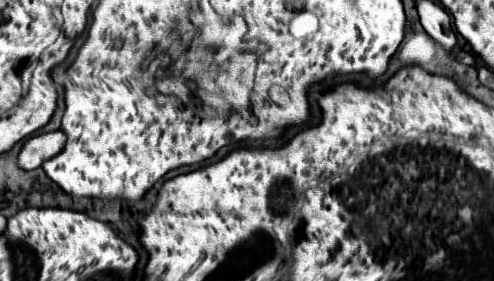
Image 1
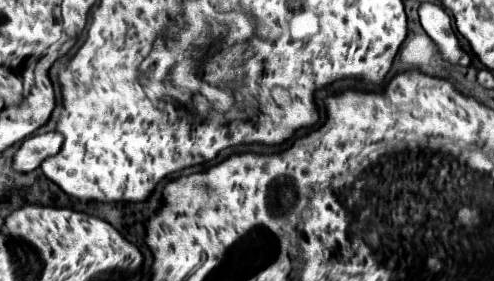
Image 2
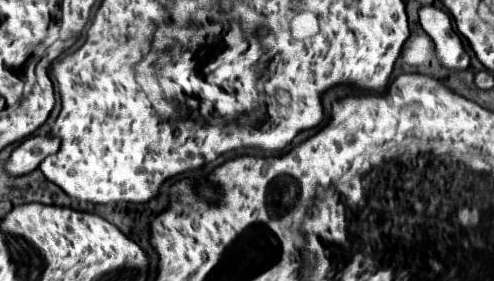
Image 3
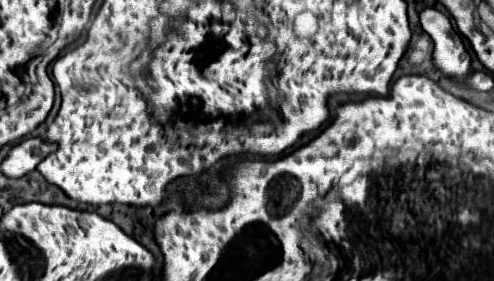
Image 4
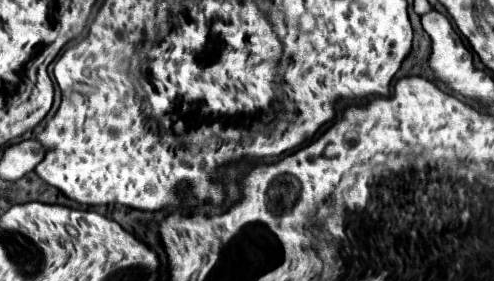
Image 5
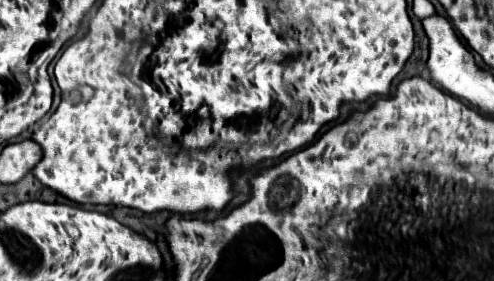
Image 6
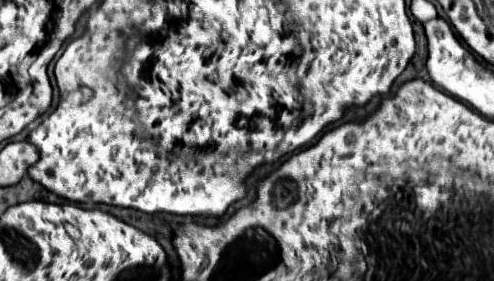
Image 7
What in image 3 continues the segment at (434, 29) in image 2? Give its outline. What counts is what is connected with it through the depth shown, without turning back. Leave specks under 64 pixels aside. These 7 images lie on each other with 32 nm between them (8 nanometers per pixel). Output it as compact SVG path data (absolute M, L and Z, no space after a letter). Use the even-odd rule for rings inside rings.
M422 6L420 24L422 24L424 32L434 40L436 54L438 54L442 66L448 66L452 70L468 68L468 54L464 52L462 42L452 28L450 16L444 10L440 10L436 6Z

